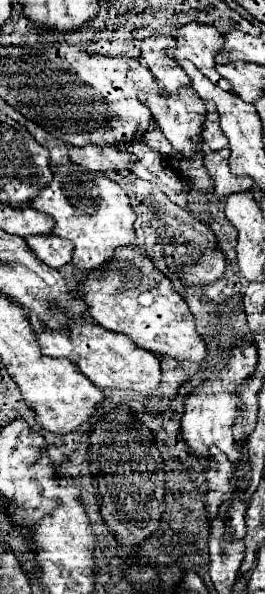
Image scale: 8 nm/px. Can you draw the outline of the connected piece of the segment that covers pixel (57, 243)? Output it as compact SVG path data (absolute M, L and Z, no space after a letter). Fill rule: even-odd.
M27 236L25 238L27 246L37 254L37 258L41 262L45 262L51 268L61 268L67 262L71 262L71 254L73 254L73 244L69 244L69 240L59 238L59 236Z

